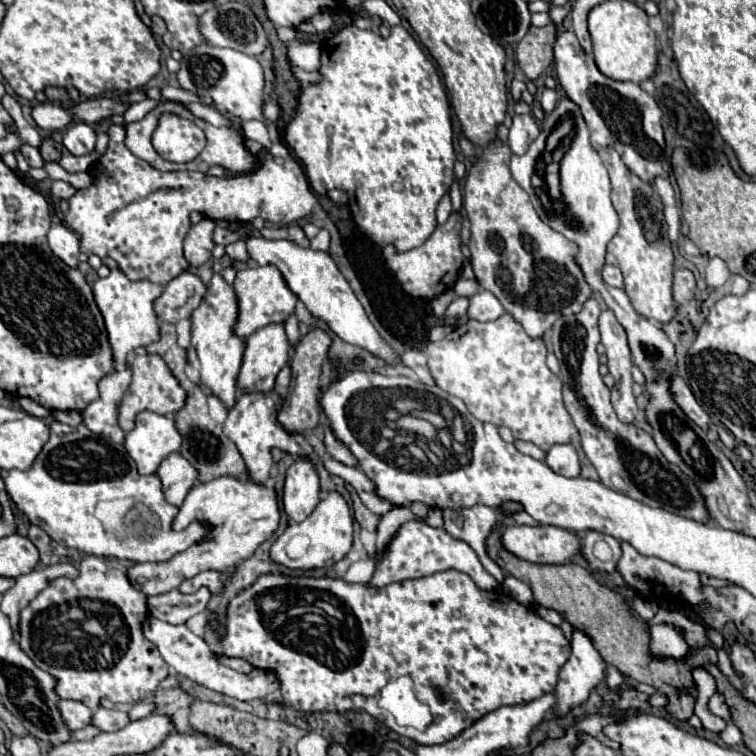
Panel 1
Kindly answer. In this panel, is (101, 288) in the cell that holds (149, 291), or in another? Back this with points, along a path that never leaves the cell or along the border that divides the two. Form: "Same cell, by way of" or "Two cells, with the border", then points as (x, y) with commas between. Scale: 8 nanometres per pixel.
Same cell, by way of (118, 290), (113, 281), (105, 284)

